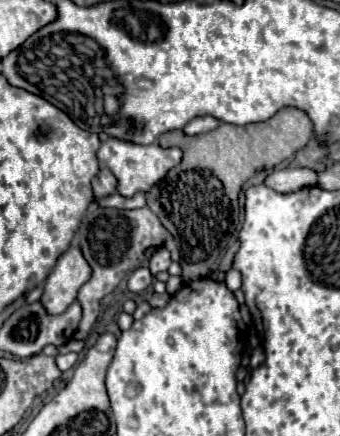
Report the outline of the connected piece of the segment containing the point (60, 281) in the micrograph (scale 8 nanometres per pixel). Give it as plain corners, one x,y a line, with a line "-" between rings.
69,248
59,256
53,272
47,276
43,286
41,304
47,314
63,314
77,298
79,288
89,280
91,268
83,260
79,248

